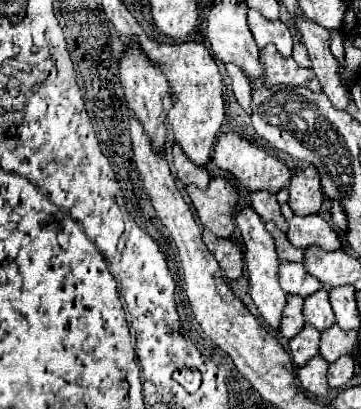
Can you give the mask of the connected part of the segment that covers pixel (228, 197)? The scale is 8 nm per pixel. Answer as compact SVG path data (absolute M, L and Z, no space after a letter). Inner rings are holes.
M218 176L210 180L206 190L198 190L196 186L188 186L186 190L202 226L216 236L230 238L236 228L234 210L240 198L238 188L228 178Z

